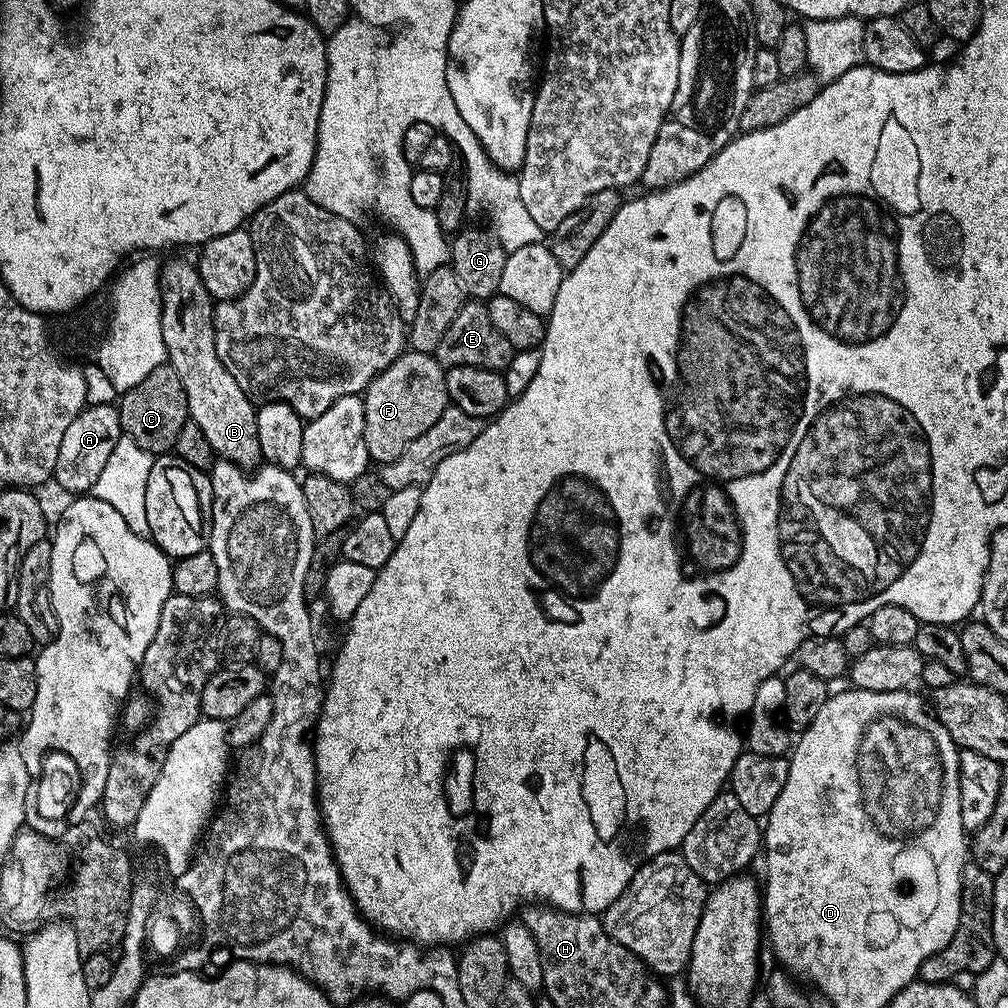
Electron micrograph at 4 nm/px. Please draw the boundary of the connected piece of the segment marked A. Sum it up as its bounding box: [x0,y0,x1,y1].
[54,403,121,494]

